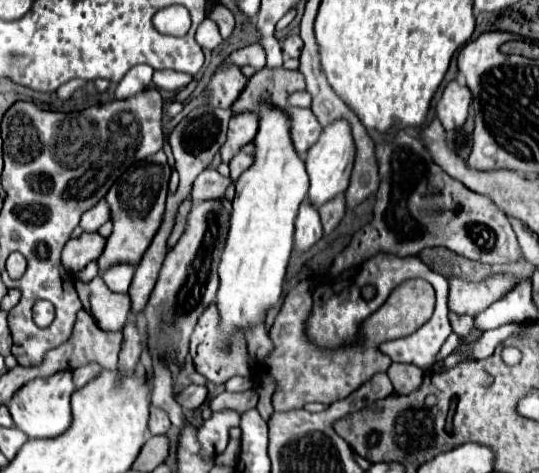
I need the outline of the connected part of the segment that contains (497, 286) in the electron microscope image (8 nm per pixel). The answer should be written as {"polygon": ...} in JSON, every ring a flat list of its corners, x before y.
{"polygon":[[512,273,508,275,492,275,481,282,468,282,460,277,450,277,450,293,448,293,448,309,458,315,470,315,484,311,494,301,500,301,506,297,522,277,516,277]]}

